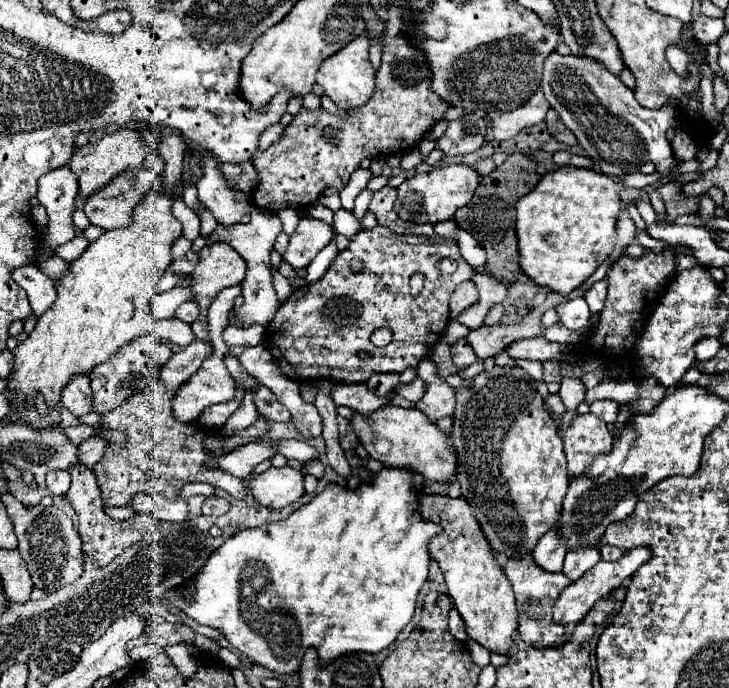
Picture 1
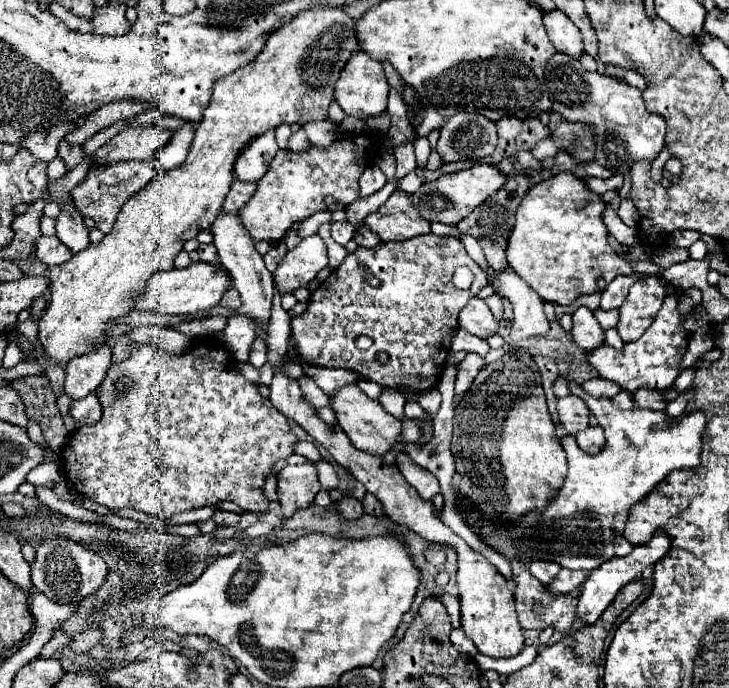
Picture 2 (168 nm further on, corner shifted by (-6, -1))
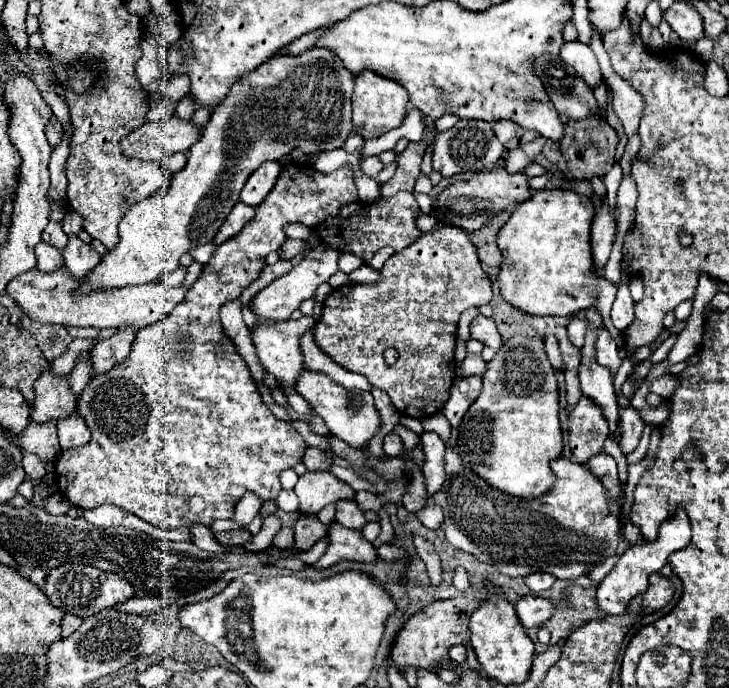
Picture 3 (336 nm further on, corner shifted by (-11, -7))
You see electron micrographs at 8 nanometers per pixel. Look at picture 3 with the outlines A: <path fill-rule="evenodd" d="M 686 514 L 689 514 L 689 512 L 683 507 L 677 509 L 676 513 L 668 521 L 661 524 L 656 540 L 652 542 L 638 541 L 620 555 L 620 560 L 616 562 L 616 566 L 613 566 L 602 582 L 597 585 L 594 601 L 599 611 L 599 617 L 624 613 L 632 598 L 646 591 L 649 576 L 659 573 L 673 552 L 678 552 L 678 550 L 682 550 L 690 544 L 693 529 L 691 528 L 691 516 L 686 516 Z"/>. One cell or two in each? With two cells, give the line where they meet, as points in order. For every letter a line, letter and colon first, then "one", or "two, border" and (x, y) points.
A: one

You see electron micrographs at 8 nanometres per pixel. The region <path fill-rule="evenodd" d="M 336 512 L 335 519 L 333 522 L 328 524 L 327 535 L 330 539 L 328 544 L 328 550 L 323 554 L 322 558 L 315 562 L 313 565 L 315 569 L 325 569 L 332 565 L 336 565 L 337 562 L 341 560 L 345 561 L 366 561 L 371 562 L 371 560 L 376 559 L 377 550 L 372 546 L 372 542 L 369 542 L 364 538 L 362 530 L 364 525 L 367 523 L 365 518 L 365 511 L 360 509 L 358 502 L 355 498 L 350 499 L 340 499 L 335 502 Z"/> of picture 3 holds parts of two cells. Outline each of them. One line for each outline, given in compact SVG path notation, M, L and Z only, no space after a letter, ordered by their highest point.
M355 498L340 499L335 502L335 519L347 527L363 529L367 523L365 511L360 509Z
M334 519L333 522L328 524L327 535L330 539L327 548L328 550L326 550L326 553L323 554L318 562L313 564L315 569L329 568L334 564L336 565L337 562L340 562L341 560L371 562L371 560L376 559L377 550L372 546L372 542L369 542L364 538L361 529L347 527L346 525L343 525L343 523L337 522L336 519Z

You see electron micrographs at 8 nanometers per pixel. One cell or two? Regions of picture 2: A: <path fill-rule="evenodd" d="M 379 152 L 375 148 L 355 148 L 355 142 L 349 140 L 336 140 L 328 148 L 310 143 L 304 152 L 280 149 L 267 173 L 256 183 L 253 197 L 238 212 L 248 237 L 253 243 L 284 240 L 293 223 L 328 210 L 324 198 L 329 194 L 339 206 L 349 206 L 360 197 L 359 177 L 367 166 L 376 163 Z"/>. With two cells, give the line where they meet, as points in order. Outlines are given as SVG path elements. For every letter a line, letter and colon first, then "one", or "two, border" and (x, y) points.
A: one

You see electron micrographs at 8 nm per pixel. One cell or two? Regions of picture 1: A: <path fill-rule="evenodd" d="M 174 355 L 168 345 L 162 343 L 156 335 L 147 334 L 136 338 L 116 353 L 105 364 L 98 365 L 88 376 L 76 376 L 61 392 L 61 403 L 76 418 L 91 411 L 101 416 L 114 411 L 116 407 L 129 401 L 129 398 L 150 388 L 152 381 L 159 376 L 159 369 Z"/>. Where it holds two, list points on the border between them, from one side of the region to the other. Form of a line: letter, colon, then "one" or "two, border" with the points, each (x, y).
A: two, border (88, 375), (92, 393), (94, 410)

